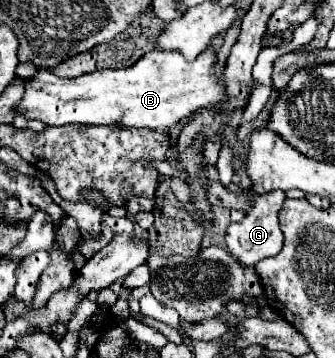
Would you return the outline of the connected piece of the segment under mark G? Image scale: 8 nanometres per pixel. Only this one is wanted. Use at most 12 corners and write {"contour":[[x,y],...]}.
{"contour":[[285,191],[259,195],[225,233],[227,249],[255,265],[283,247]]}

